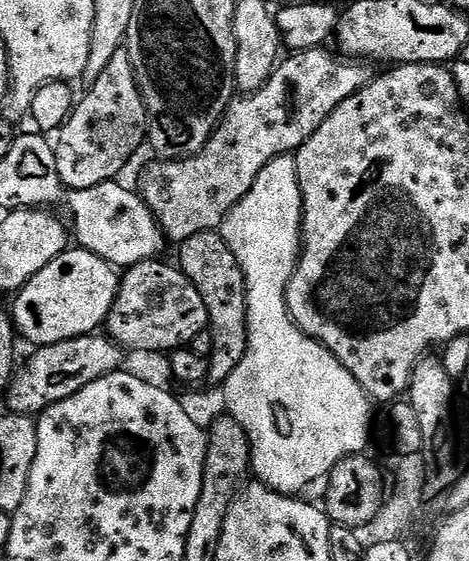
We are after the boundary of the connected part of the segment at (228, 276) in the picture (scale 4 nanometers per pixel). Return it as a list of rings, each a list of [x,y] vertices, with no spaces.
[[[222,232],[198,233],[181,242],[178,249],[178,268],[183,270],[183,274],[205,299],[209,330],[213,335],[207,381],[219,387],[229,379],[229,375],[233,375],[233,371],[237,371],[247,350],[247,288],[243,272],[229,249],[229,243],[225,243]]]

